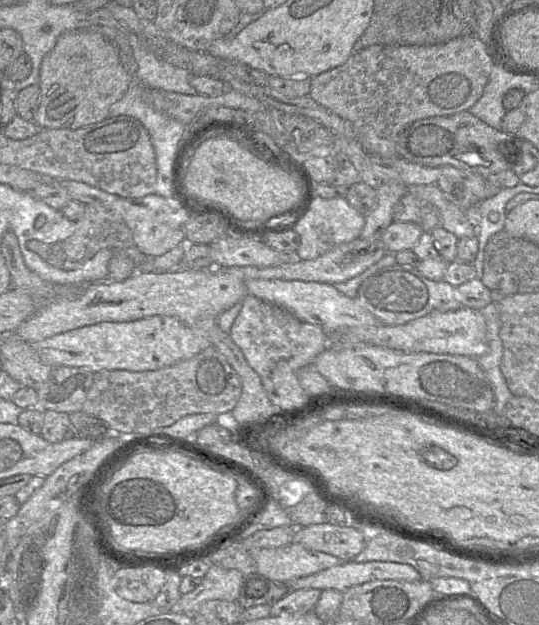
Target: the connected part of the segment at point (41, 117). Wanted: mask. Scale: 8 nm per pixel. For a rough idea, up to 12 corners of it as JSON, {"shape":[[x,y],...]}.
{"shape":[[62,34],[40,66],[33,122],[76,130],[133,85],[116,46]]}

